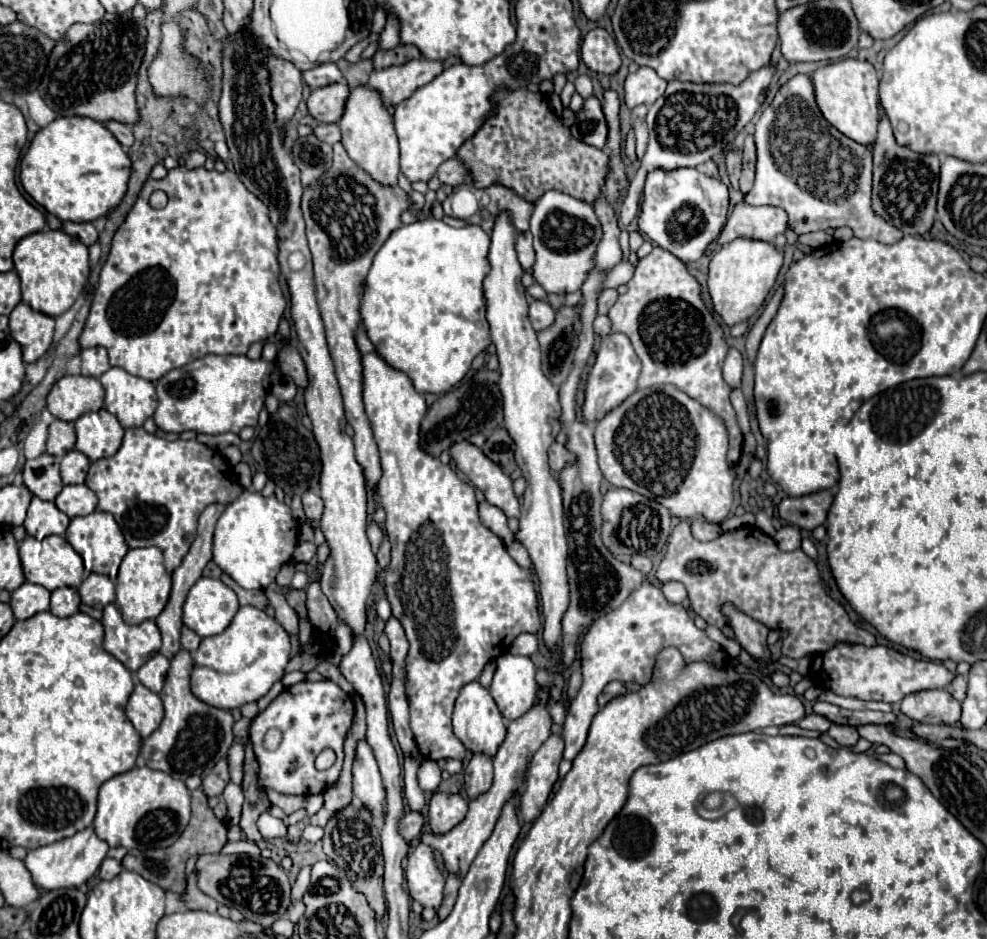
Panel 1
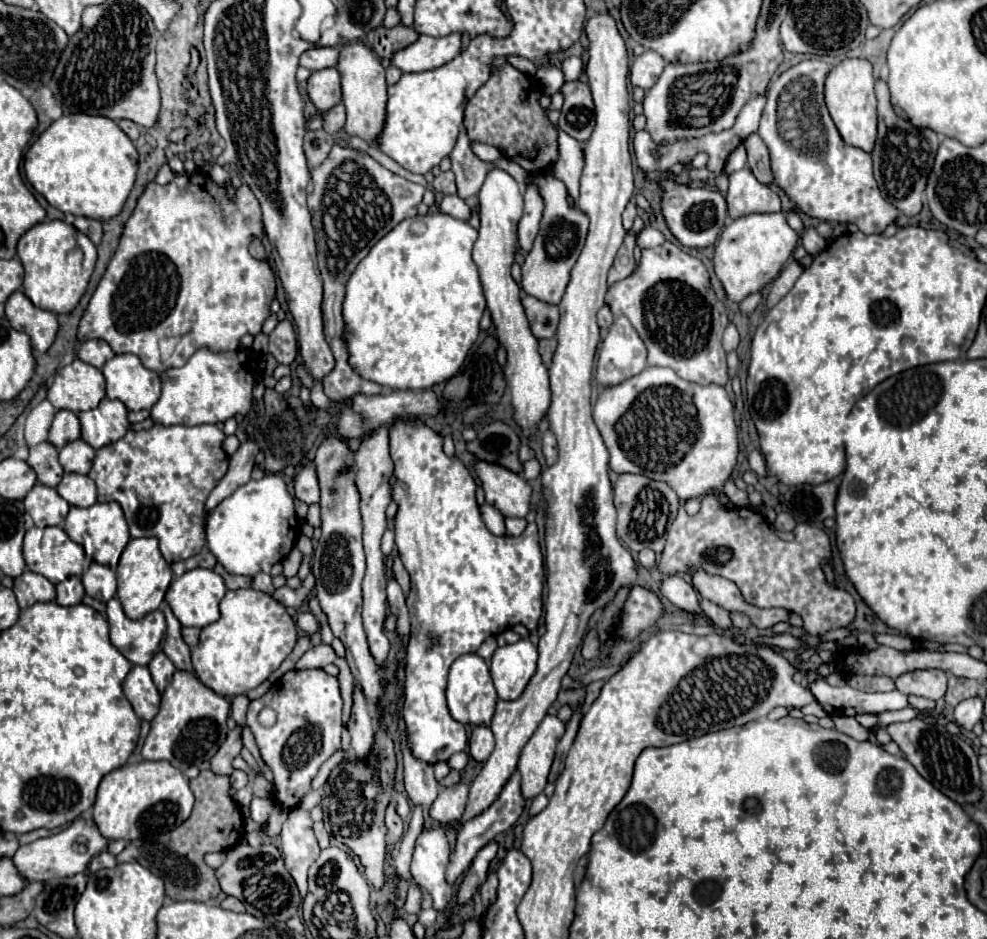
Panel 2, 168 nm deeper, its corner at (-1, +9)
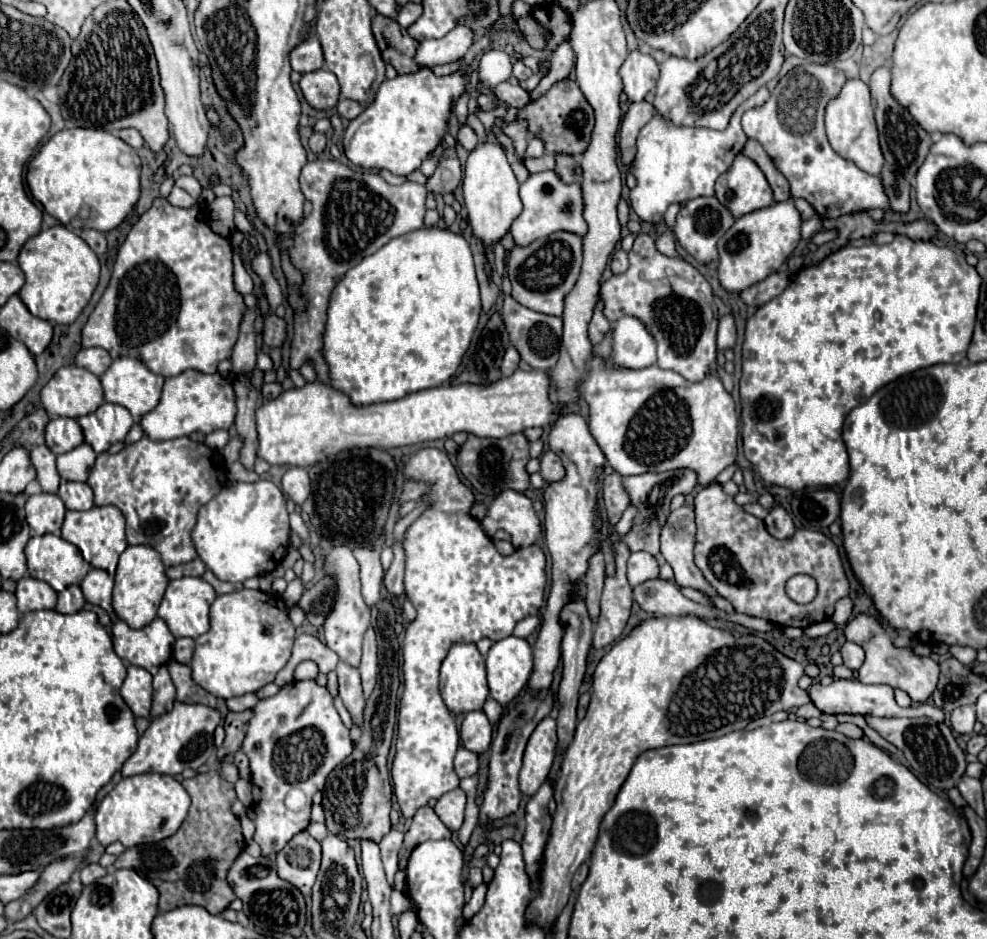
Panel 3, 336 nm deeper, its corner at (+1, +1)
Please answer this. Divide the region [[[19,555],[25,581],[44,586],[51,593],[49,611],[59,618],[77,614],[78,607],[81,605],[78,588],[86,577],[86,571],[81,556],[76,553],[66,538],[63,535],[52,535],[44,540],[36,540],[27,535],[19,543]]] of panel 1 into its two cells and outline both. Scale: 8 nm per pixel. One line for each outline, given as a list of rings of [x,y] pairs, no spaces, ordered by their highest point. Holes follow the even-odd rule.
[[[27,535],[19,543],[19,555],[25,581],[44,586],[50,593],[58,588],[78,589],[86,577],[85,565],[81,556],[76,553],[63,535],[47,536],[44,540],[36,540]]]
[[[65,587],[51,592],[51,604],[49,611],[59,618],[67,618],[78,613],[81,605],[81,597],[78,589]]]

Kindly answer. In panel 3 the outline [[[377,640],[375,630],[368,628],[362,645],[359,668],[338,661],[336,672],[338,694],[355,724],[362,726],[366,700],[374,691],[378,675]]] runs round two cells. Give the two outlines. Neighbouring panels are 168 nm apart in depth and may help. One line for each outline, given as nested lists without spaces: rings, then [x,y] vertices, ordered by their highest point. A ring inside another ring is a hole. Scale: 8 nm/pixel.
[[[368,628],[362,645],[362,658],[359,665],[360,679],[365,699],[374,691],[378,675],[377,640],[375,630]]]
[[[343,660],[334,669],[338,678],[338,694],[355,724],[362,726],[366,699],[362,690],[359,669]]]

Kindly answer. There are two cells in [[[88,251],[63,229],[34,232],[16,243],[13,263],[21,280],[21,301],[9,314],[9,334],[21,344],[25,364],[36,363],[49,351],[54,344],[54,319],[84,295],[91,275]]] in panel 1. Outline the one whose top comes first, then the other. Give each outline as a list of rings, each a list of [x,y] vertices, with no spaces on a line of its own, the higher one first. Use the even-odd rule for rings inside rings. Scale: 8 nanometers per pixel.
[[[63,229],[43,230],[25,236],[16,243],[14,269],[21,280],[21,301],[35,312],[57,318],[84,295],[91,268],[85,244],[73,239]]]
[[[22,301],[9,314],[9,334],[21,344],[25,364],[39,361],[54,344],[54,319],[35,312]]]

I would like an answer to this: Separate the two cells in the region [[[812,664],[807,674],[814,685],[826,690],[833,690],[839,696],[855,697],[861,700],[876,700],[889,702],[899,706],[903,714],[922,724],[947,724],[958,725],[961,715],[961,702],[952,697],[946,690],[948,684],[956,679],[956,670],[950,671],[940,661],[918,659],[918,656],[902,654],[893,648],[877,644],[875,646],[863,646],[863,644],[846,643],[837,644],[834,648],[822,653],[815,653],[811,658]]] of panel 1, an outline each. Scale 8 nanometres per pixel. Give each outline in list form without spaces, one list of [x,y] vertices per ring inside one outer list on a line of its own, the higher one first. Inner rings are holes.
[[[846,643],[837,644],[834,648],[822,653],[815,653],[811,658],[812,664],[807,674],[809,680],[814,685],[826,690],[833,690],[839,696],[855,697],[861,700],[876,700],[899,705],[902,698],[913,692],[920,690],[931,690],[936,688],[946,689],[952,680],[956,679],[956,670],[950,671],[945,664],[940,661],[929,659],[918,659],[918,656],[902,654],[893,648],[877,644],[875,646],[863,646],[863,644]]]
[[[946,689],[920,690],[902,698],[899,709],[903,714],[922,724],[958,725],[961,702]]]

